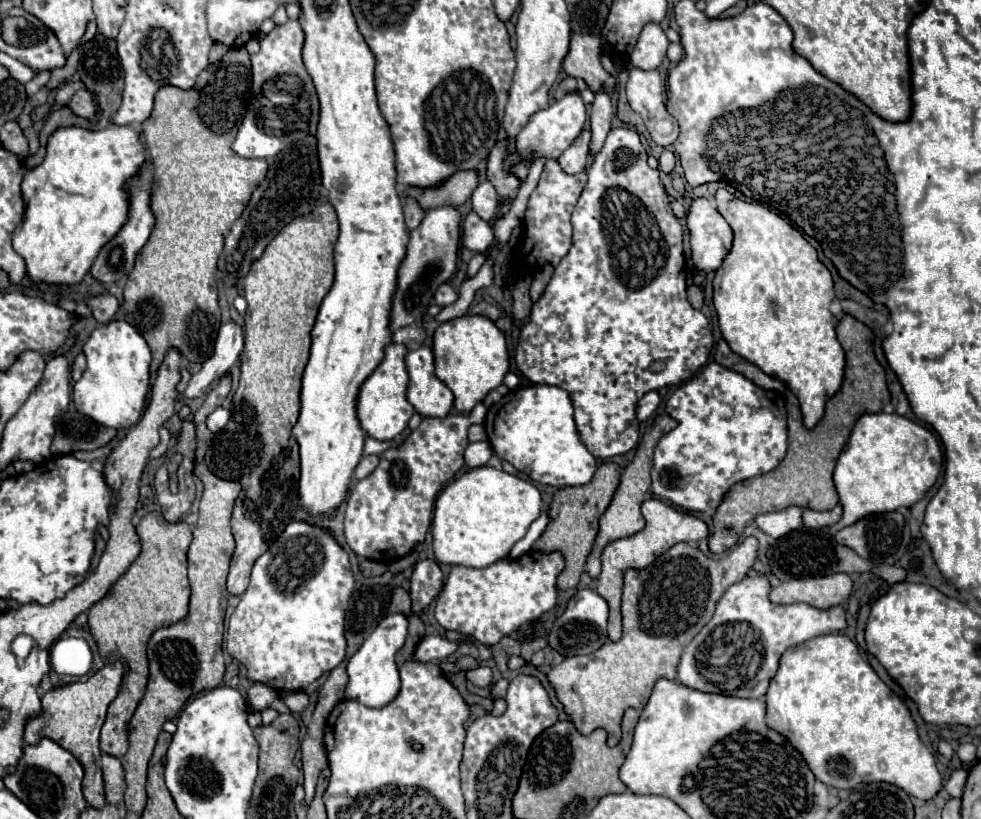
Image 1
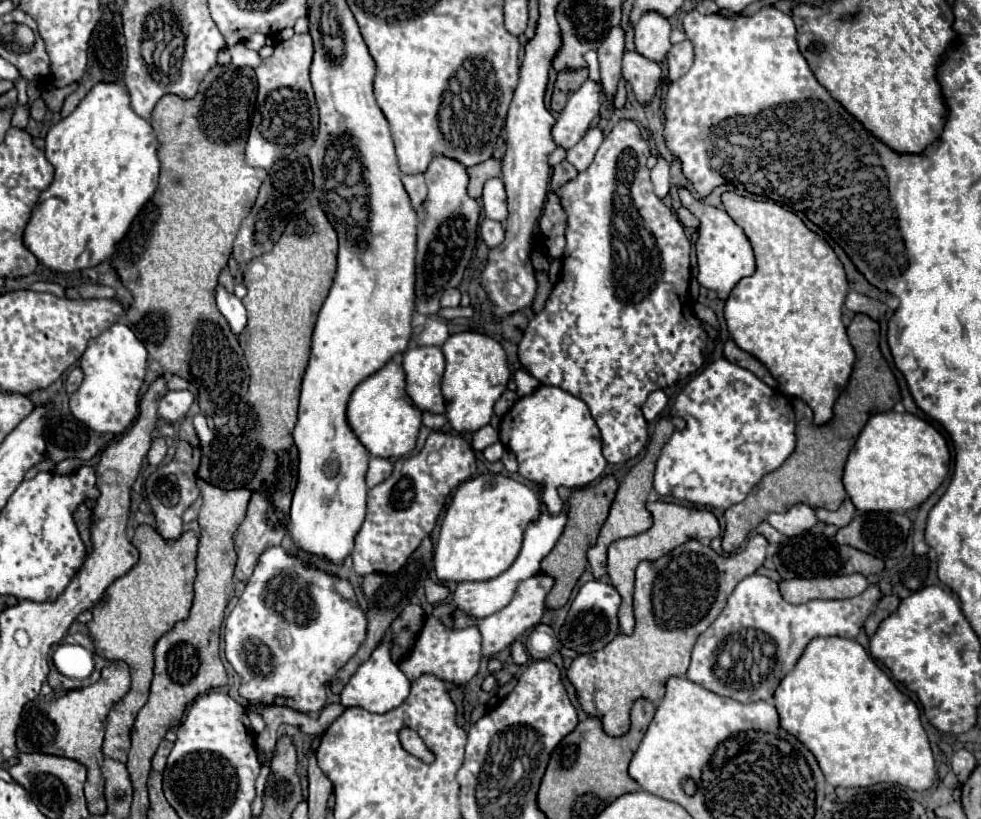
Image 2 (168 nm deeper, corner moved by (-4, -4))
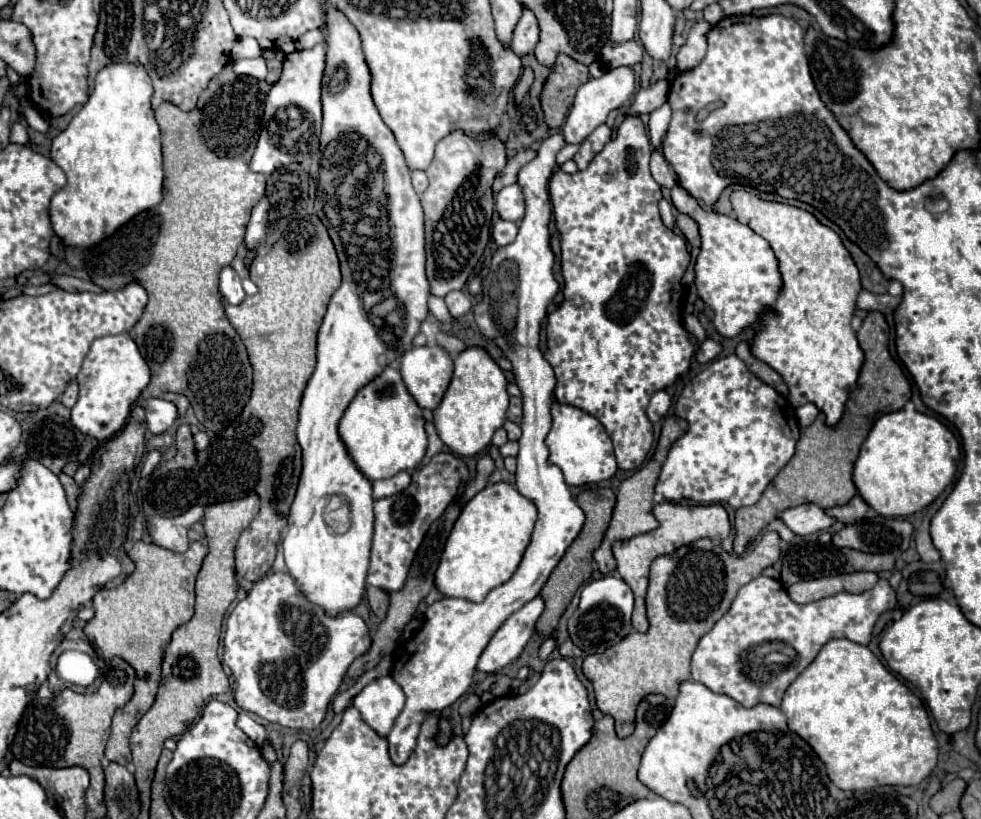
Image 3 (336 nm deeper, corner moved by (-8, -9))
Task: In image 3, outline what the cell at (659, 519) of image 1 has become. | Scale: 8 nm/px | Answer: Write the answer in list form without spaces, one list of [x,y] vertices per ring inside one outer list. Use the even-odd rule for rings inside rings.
[[[660,503],[654,506],[652,510],[654,516],[660,522],[658,529],[636,535],[632,539],[626,541],[616,541],[614,543],[614,557],[618,561],[618,573],[620,577],[630,585],[630,589],[634,591],[636,597],[636,605],[634,605],[634,617],[632,617],[632,625],[634,629],[638,629],[640,633],[648,631],[648,617],[646,617],[646,589],[648,589],[648,571],[650,571],[650,563],[658,557],[658,555],[668,555],[674,553],[678,547],[682,545],[690,545],[702,537],[708,539],[720,539],[722,531],[724,537],[730,535],[730,521],[728,521],[728,513],[722,505],[714,503],[714,505],[676,505],[676,503]]]

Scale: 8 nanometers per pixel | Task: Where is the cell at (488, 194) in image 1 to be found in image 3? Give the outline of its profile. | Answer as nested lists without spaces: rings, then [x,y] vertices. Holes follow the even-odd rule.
[[[508,185],[496,195],[496,211],[508,221],[518,221],[524,217],[524,195],[518,185]]]

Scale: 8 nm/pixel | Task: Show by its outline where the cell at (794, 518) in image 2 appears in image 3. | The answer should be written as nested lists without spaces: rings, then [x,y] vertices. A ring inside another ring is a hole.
[[[804,503],[798,507],[786,509],[780,519],[796,533],[796,535],[810,535],[816,531],[824,531],[836,523],[836,519],[828,517],[824,509],[814,503]]]

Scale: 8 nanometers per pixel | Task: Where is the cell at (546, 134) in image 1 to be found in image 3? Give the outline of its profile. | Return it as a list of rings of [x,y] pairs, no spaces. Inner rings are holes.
[[[616,67],[606,71],[600,79],[588,79],[588,83],[584,83],[578,89],[574,105],[562,125],[562,135],[566,143],[582,143],[598,125],[606,121],[612,109],[622,107],[628,99],[632,99],[634,93],[636,93],[636,75],[632,67]]]

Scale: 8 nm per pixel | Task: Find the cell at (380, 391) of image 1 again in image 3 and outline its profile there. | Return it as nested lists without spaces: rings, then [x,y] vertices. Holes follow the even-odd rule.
[[[392,365],[384,367],[376,379],[356,393],[338,423],[338,435],[358,471],[370,481],[416,469],[428,445],[422,409],[408,393],[400,371]]]

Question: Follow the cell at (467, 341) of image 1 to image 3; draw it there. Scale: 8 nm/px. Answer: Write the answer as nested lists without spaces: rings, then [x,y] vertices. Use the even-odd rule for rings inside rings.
[[[470,347],[454,359],[454,377],[442,403],[434,409],[436,433],[454,455],[474,457],[490,445],[494,431],[504,425],[506,409],[508,393],[502,369],[484,349]]]

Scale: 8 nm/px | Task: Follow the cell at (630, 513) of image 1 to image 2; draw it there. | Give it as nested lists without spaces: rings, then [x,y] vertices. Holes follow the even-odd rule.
[[[660,418],[656,428],[654,428],[654,434],[646,446],[646,454],[644,458],[626,474],[626,478],[622,480],[618,492],[616,492],[616,498],[614,498],[614,504],[610,508],[610,516],[608,520],[604,522],[602,530],[600,530],[600,536],[598,536],[598,542],[588,550],[588,562],[592,566],[592,574],[596,580],[604,578],[606,576],[606,548],[614,542],[614,540],[620,540],[620,538],[628,538],[628,536],[636,536],[636,534],[642,534],[646,532],[650,526],[652,526],[652,516],[650,512],[646,510],[646,498],[652,490],[652,478],[654,478],[654,468],[656,468],[656,458],[660,456],[660,450],[662,446],[668,442],[668,438],[672,436],[674,432],[674,426],[668,418]]]

